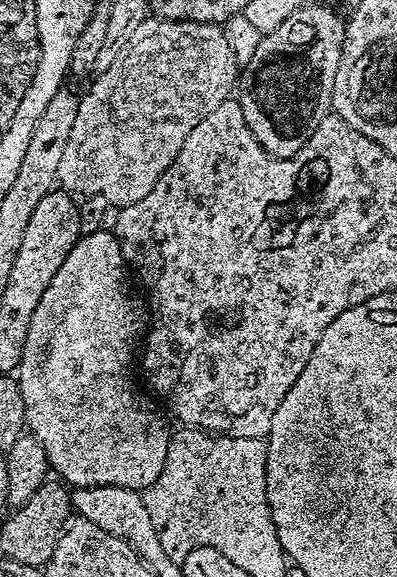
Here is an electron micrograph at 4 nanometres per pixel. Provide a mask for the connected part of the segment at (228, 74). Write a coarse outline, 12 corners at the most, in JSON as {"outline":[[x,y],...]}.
{"outline":[[148,16],[81,95],[58,186],[144,200],[235,93],[221,25]]}

